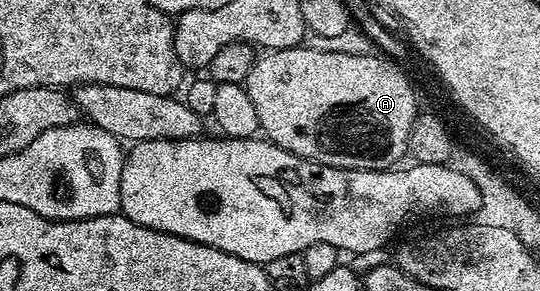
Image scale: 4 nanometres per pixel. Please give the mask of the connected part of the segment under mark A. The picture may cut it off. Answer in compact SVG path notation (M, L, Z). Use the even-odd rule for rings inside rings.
M299 45L288 49L280 49L279 51L267 50L265 53L259 54L255 58L244 86L248 97L252 97L252 106L256 108L256 117L260 117L261 134L269 139L271 143L280 145L280 149L288 149L288 153L296 153L302 159L307 159L320 165L328 165L329 167L343 167L353 171L389 171L397 168L405 160L402 158L407 158L410 149L412 125L420 114L420 99L416 94L416 87L414 91L409 77L398 66L399 64L394 59L383 57L378 53L368 55L328 53L327 51L316 49L312 45Z

